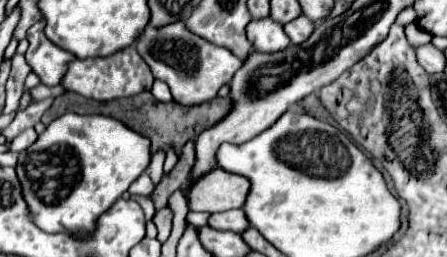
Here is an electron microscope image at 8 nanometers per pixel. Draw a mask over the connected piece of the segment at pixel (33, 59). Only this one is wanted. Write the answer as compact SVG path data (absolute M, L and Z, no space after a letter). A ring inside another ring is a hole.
M41 20L27 30L29 48L25 52L25 58L45 86L59 86L69 62L73 62L75 58L73 54L61 50L57 44L49 42L49 38L45 38L43 28L45 22Z

